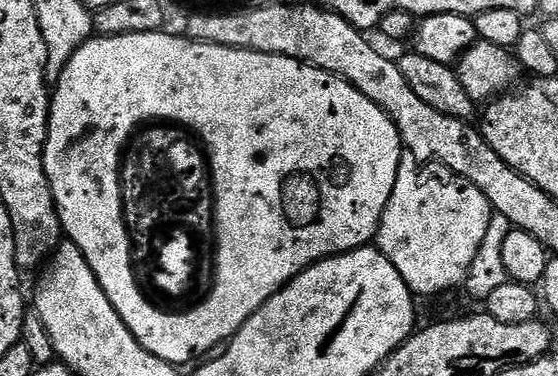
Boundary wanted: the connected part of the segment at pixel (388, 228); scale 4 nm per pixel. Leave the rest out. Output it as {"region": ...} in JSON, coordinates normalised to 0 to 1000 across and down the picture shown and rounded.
{"region":[[[726,407],[719,415],[715,460],[708,471],[708,503],[701,503],[701,535],[694,535],[694,556],[686,556],[672,654],[694,694],[701,694],[701,705],[708,705],[708,715],[715,715],[715,737],[722,737],[742,787],[790,785],[832,755],[884,569],[873,524],[866,524],[844,481],[823,471],[792,434],[753,436],[744,415]]]}

